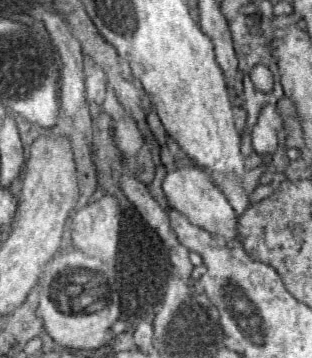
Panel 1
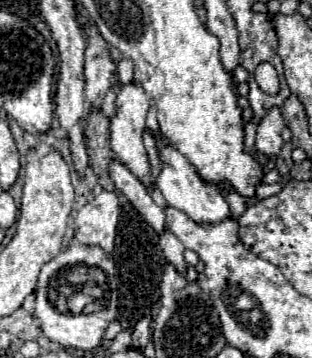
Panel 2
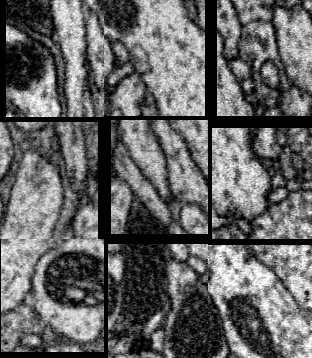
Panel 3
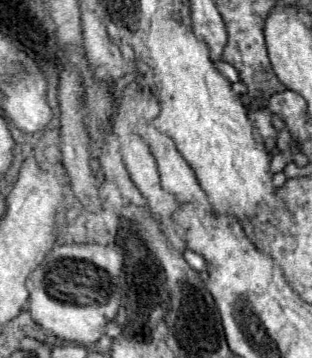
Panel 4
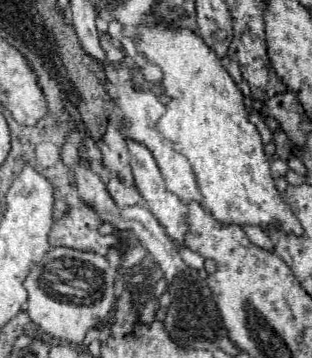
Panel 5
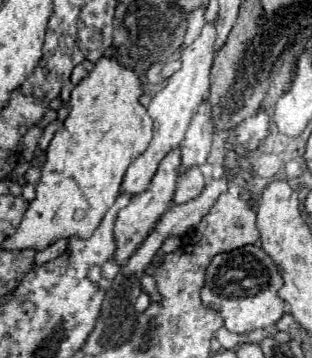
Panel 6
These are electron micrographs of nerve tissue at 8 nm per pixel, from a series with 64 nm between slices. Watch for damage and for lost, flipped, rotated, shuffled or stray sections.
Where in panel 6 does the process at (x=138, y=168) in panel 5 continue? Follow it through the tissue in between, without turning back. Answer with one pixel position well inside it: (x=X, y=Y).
(x=133, y=221)

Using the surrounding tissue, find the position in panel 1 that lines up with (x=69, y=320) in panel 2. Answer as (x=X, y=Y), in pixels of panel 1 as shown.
(x=71, y=320)

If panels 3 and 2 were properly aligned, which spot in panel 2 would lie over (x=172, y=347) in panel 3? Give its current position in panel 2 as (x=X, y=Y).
(x=165, y=345)

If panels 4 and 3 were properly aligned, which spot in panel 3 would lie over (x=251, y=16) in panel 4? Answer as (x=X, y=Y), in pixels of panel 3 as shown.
(x=261, y=5)

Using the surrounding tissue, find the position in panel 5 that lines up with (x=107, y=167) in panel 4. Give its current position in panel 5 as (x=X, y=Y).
(x=112, y=169)

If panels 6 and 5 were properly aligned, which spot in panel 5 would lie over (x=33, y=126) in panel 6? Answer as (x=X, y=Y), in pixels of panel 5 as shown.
(x=275, y=122)

